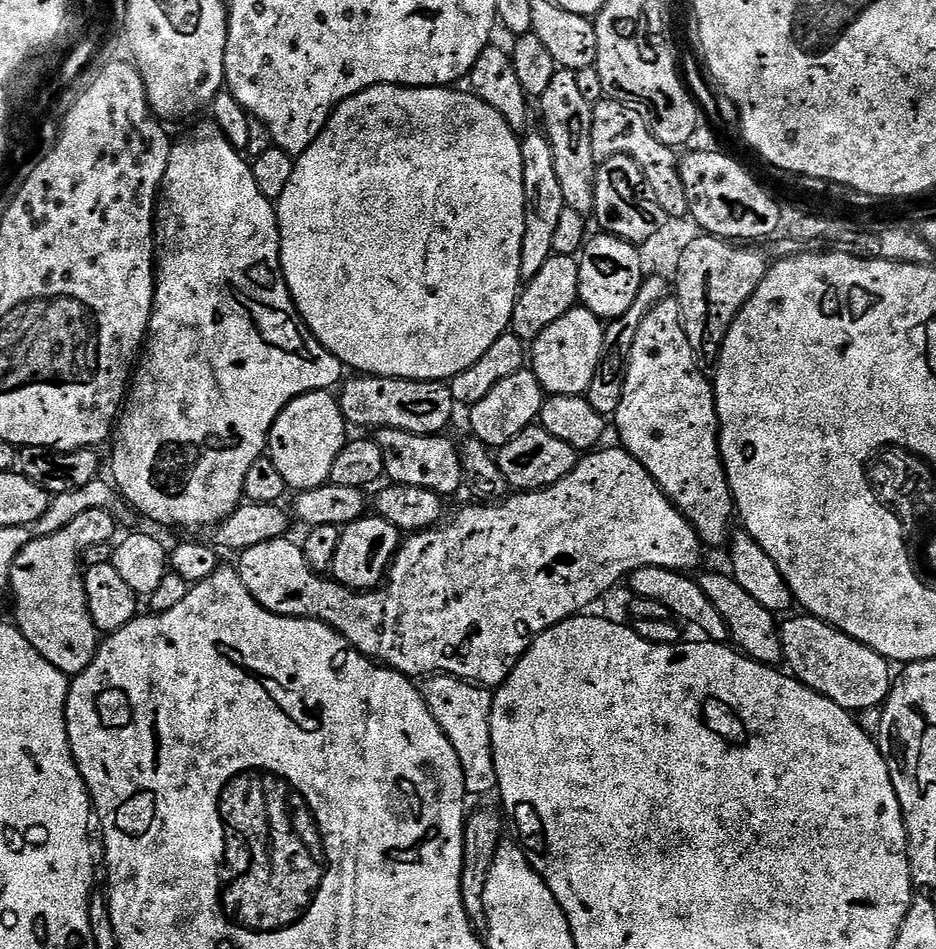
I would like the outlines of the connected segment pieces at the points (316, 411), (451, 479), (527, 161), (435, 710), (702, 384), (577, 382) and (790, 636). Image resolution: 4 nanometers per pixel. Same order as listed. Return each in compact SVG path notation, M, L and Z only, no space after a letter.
M331 391L307 392L294 398L278 414L268 435L266 455L274 462L285 485L296 492L320 488L330 481L330 466L346 443L346 421L340 401Z
M382 428L375 433L374 439L378 446L382 446L382 458L386 462L385 477L393 484L405 484L406 486L418 486L445 498L451 497L451 492L459 490L465 483L463 466L461 464L461 449L452 440L447 440L447 435L419 436L393 428Z
M547 135L523 137L522 150L522 186L524 187L524 221L526 230L522 234L522 262L520 263L521 281L527 282L546 266L546 262L554 255L554 233L558 226L558 218L562 215L564 199L562 186L558 183L558 174L554 171L554 150L550 146Z
M433 674L423 681L422 691L428 704L430 714L442 726L446 738L454 746L454 754L458 754L458 762L462 766L464 791L469 797L488 796L497 791L498 774L494 766L494 750L492 749L492 717L493 693L487 687L471 680L459 680L457 676Z
M674 298L658 302L646 318L642 318L642 326L638 326L638 334L634 334L634 346L628 355L626 390L622 390L622 402L614 423L620 431L619 443L624 451L647 470L650 478L667 494L668 501L691 522L700 535L701 545L723 549L734 528L734 505L724 459L720 457L716 390L713 381L704 376L707 376L705 369L700 367L694 350L690 350L690 338L686 338L680 303Z
M582 306L571 308L558 322L550 322L530 344L530 370L548 396L583 396L606 351L605 325L600 317Z
M792 614L780 624L780 641L787 671L801 680L810 690L830 698L847 712L861 714L871 708L879 709L887 700L894 683L890 661L878 655L870 646L850 638L842 630L822 622L816 616Z

